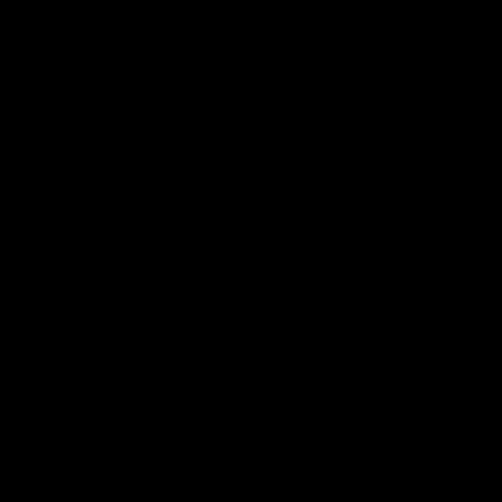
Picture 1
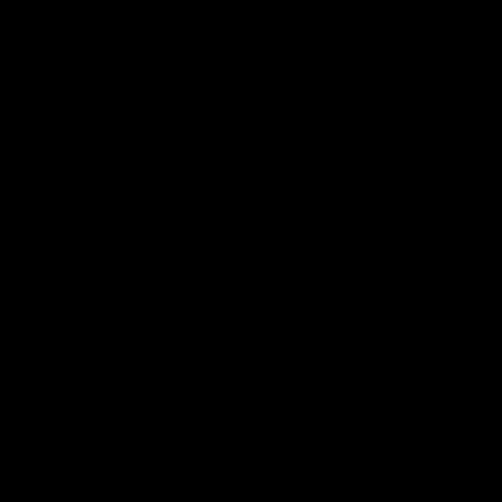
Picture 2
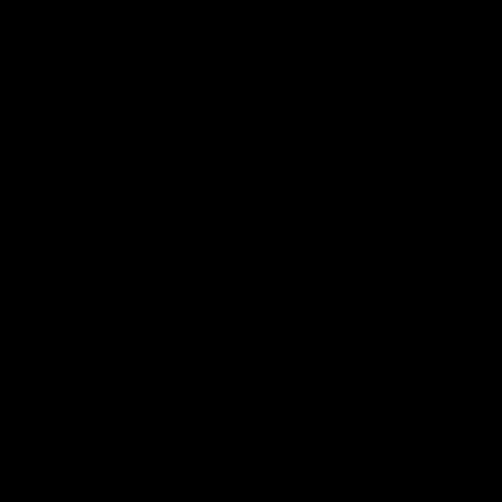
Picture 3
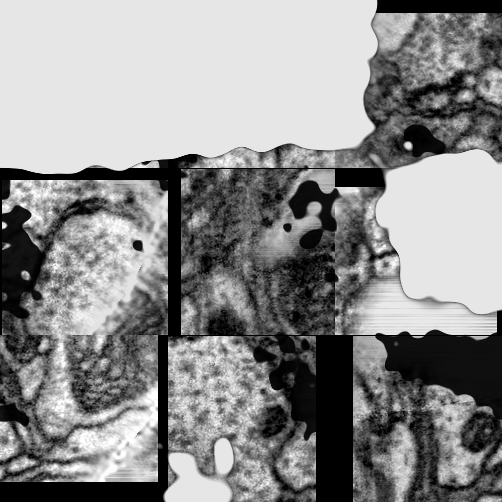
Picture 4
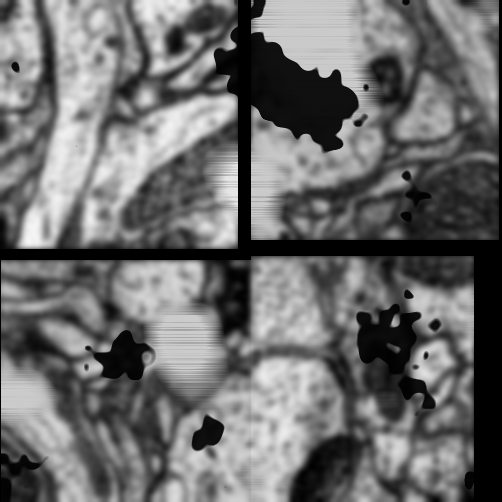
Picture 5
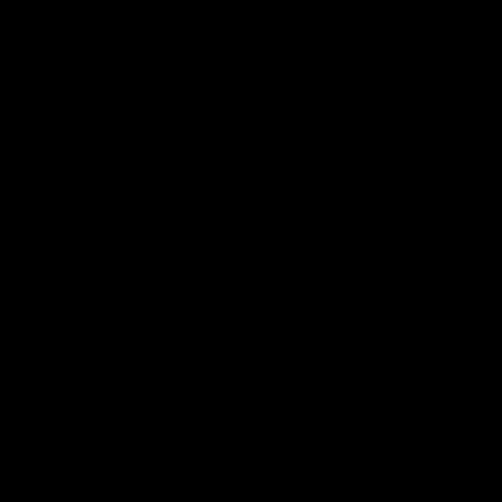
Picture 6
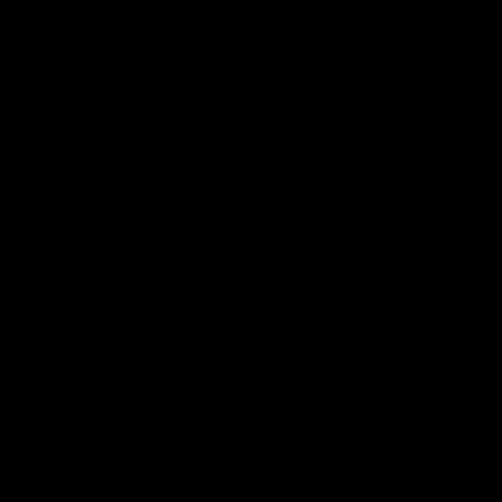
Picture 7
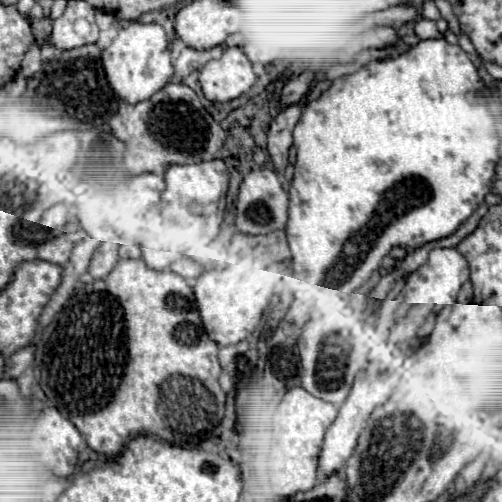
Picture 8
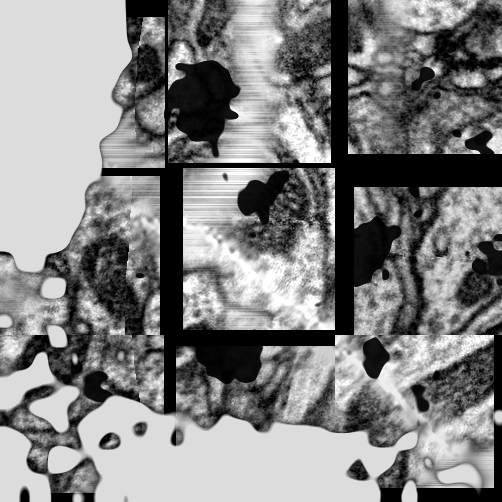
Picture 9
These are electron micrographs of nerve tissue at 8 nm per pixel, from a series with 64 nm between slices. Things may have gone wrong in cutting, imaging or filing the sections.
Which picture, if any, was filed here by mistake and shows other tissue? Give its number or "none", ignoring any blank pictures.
8

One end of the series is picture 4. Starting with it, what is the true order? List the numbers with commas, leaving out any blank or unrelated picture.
4, 9, 5

